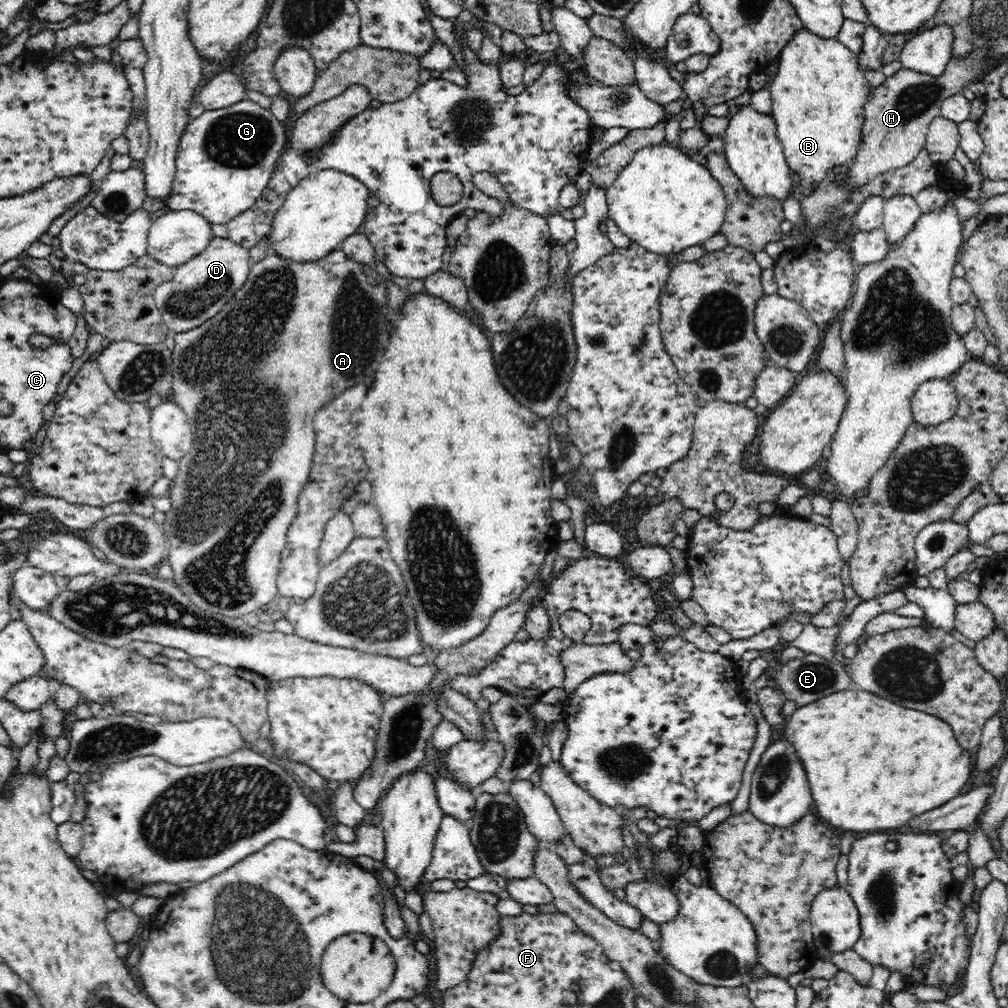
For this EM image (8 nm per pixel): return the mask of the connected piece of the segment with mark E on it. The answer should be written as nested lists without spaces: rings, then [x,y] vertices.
[[[810,653],[803,659],[790,661],[784,666],[780,663],[775,672],[773,680],[778,684],[776,688],[784,692],[786,699],[794,700],[798,707],[807,706],[810,702],[830,696],[834,692],[846,690],[852,681],[847,667],[840,660],[827,660]]]

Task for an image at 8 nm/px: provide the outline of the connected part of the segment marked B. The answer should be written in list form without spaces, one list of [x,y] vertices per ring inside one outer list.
[[[802,26],[795,36],[782,48],[777,60],[777,71],[770,79],[769,90],[772,99],[772,116],[776,123],[776,134],[783,146],[783,153],[791,170],[798,172],[802,180],[799,194],[808,195],[818,191],[818,181],[830,172],[830,168],[847,164],[856,156],[860,144],[860,130],[865,120],[865,104],[873,87],[864,76],[858,62],[858,54],[844,46],[836,37],[822,38],[810,33]]]

